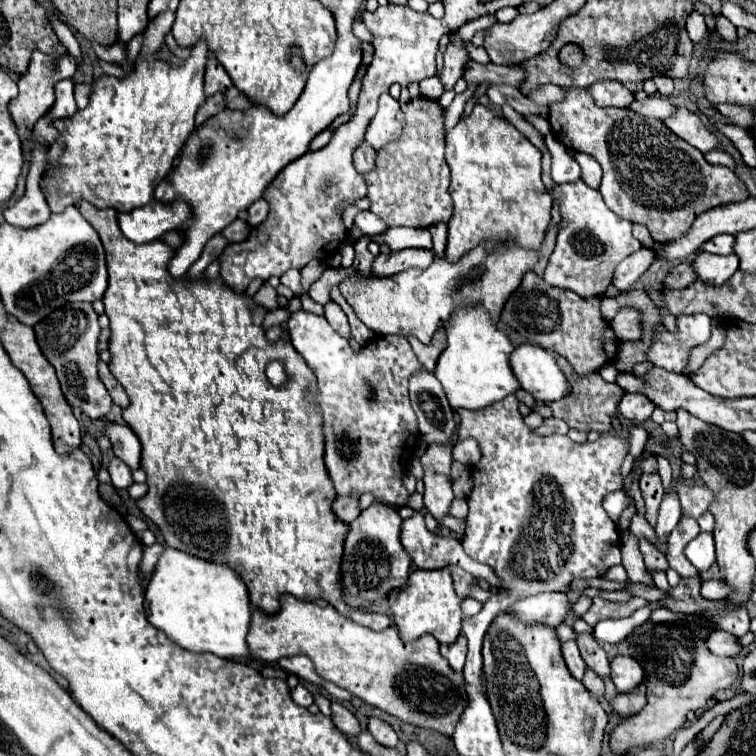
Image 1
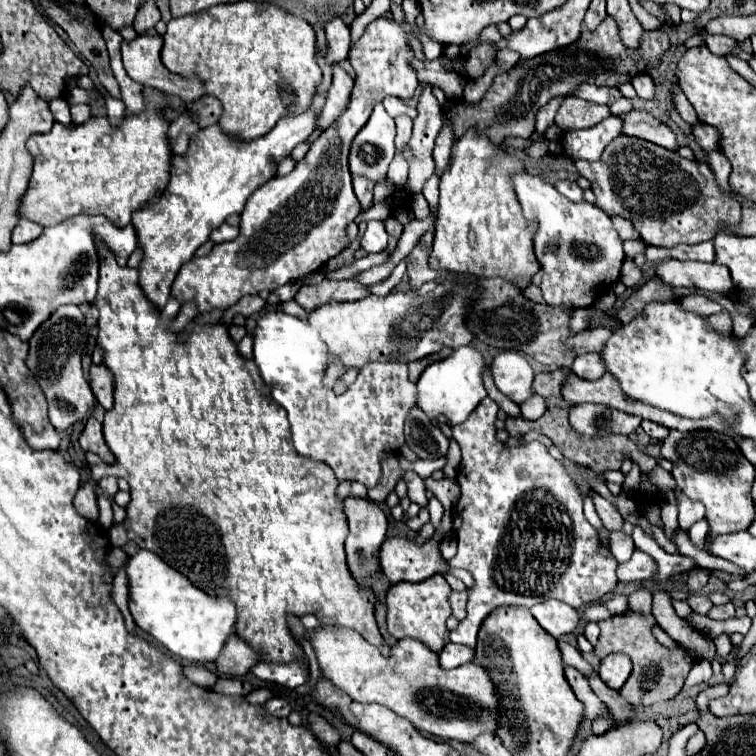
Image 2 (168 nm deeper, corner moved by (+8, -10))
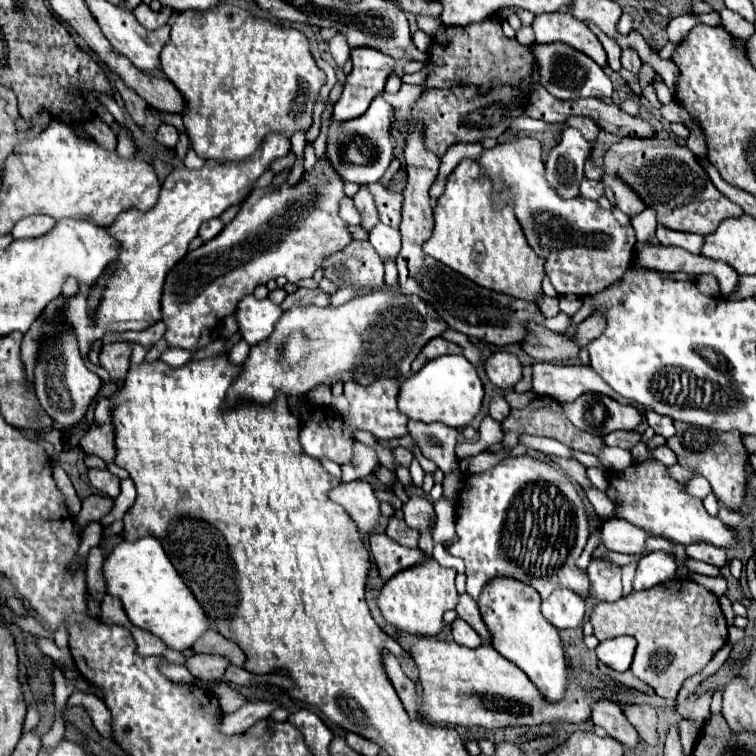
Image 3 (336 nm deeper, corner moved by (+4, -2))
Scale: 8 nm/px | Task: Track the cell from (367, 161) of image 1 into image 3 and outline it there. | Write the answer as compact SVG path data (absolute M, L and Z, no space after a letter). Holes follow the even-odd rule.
M365 186L359 188L359 192L355 194L353 200L355 200L355 208L361 214L361 226L369 232L379 222L377 208L375 208L375 200L373 200L373 196L369 194L369 190Z

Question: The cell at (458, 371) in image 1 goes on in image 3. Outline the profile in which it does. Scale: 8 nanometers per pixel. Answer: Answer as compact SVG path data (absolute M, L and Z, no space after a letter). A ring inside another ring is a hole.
M441 356L427 362L427 366L423 366L419 372L415 372L399 386L397 394L399 412L403 412L407 418L425 424L443 422L445 426L457 430L471 424L471 420L481 410L481 402L483 384L475 372L475 366L465 356Z

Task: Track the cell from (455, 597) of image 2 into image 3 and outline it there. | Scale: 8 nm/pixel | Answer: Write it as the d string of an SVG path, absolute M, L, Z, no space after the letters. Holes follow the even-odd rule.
M467 592L459 596L459 604L457 604L455 612L457 612L463 620L467 620L467 622L471 624L471 628L481 636L481 640L483 640L485 644L487 644L487 642L491 642L491 634L489 634L489 630L487 630L485 622L481 620L481 614L479 614L477 602L475 602Z

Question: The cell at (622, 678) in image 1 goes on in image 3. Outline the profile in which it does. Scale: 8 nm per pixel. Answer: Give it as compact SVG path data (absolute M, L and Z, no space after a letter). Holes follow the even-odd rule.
M617 636L611 640L601 642L597 648L597 658L617 672L625 672L631 666L635 654L635 638L631 636Z

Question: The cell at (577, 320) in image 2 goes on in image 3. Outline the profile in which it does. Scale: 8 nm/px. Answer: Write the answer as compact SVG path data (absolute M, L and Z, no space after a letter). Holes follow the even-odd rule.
M559 314L559 316L555 316L555 318L547 318L547 320L543 322L543 326L549 328L549 330L553 330L553 332L565 332L565 330L569 328L569 320L571 320L571 316Z

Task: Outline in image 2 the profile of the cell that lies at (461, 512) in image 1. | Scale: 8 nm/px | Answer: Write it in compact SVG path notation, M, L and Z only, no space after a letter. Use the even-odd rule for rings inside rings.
M445 510L442 517L441 525L436 530L433 538L427 540L425 544L417 544L405 536L389 536L383 546L381 546L381 568L383 568L383 574L389 578L391 584L397 584L397 582L421 582L425 578L431 578L433 574L439 574L437 570L449 570L449 562L443 558L441 554L441 542L446 533L451 532L453 529L453 513L452 510ZM423 570L435 570L435 572L423 572Z

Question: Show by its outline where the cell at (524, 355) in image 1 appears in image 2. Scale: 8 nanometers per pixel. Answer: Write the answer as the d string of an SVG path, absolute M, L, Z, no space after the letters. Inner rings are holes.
M499 352L491 362L491 374L497 388L515 404L521 404L533 396L535 372L519 352Z

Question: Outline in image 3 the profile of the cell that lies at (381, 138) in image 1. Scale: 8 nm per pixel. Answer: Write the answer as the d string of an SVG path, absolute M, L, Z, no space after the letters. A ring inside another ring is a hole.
M375 96L371 106L359 118L351 118L347 122L335 122L333 114L329 118L327 130L327 148L325 154L331 160L331 166L345 182L369 184L383 178L393 152L389 144L389 128L391 128L391 104L387 104L381 96Z

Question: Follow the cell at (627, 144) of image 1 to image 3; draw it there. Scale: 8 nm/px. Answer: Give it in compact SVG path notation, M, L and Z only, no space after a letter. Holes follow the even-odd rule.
M623 138L611 150L605 154L605 174L617 174L621 180L625 180L637 194L639 198L651 206L657 212L657 220L665 224L671 230L681 230L681 232L693 232L707 236L711 234L725 218L741 216L743 210L741 206L735 206L729 198L723 198L715 186L711 186L711 180L707 178L705 170L697 162L695 154L681 144L675 144L673 140L657 140L657 138Z

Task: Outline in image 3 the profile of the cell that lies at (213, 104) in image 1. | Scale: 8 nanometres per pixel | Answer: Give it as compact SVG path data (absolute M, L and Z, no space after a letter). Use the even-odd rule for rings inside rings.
M161 124L159 130L157 130L157 136L155 136L155 140L157 140L161 146L169 148L169 150L175 148L177 138L179 138L179 134L177 134L175 126L169 126L169 124Z

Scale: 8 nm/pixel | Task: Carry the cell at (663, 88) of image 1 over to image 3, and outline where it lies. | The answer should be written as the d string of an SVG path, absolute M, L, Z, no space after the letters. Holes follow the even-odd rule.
M625 48L625 50L623 50L623 56L621 56L621 64L623 64L623 68L627 68L629 72L639 74L643 62L641 62L637 50L633 50L633 48Z

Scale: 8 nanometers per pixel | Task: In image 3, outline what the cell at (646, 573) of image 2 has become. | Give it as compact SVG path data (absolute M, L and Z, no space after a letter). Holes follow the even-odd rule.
M591 560L587 568L587 576L591 578L591 594L589 598L603 600L603 602L615 602L623 596L621 590L621 566L601 562L601 560Z

